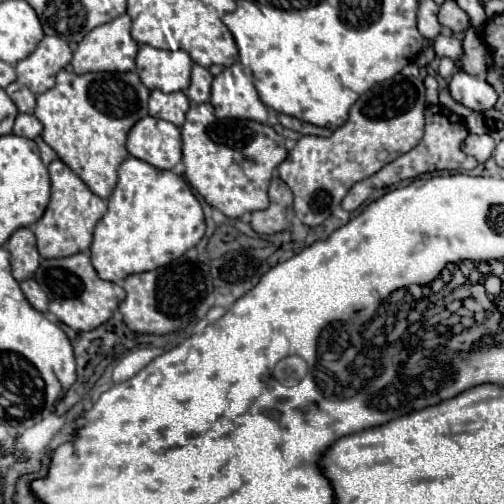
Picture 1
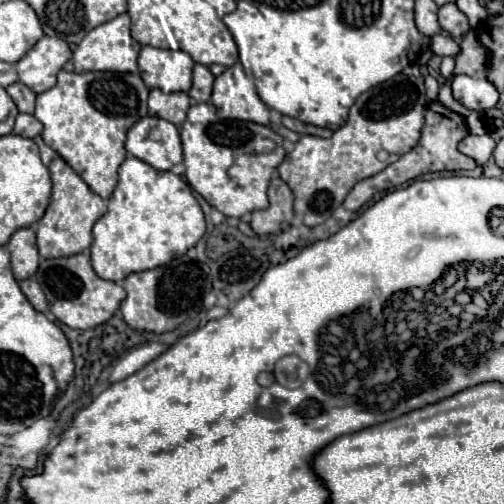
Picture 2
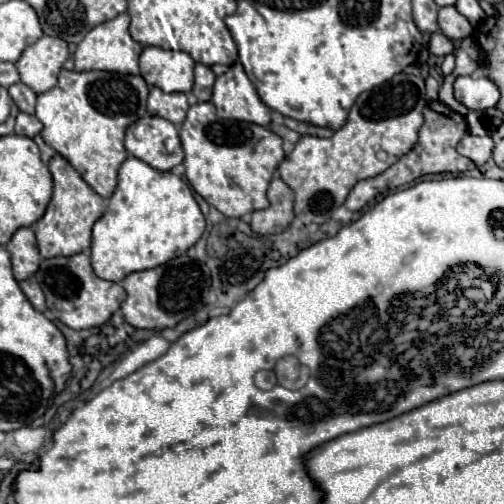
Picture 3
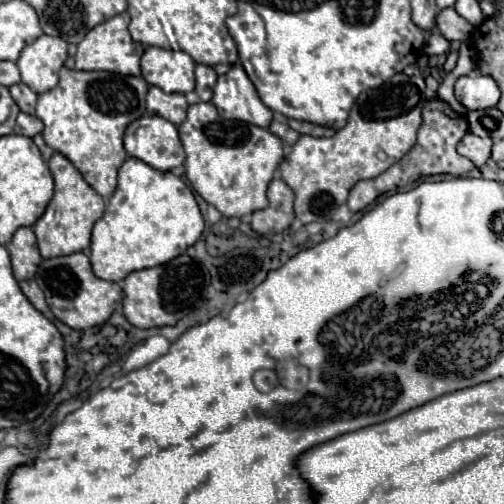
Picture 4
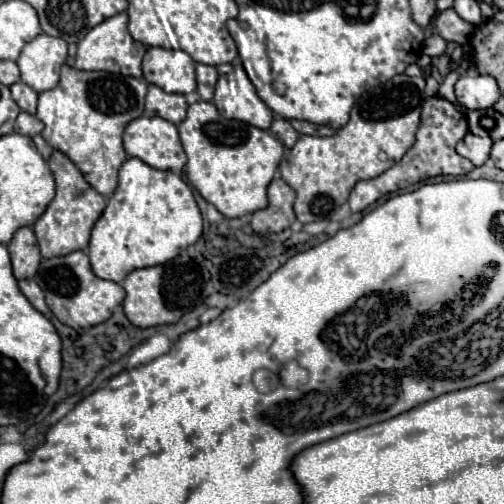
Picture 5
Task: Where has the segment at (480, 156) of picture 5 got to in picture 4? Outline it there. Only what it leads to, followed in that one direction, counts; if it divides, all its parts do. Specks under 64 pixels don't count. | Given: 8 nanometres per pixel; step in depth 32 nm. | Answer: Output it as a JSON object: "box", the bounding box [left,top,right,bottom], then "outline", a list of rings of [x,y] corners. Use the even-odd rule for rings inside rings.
{"box":[458,134,492,166],"outline":[[[466,134],[460,144],[458,144],[458,152],[466,158],[470,158],[476,166],[484,166],[486,160],[490,158],[490,150],[492,150],[492,140],[490,138],[480,138],[474,134]]]}

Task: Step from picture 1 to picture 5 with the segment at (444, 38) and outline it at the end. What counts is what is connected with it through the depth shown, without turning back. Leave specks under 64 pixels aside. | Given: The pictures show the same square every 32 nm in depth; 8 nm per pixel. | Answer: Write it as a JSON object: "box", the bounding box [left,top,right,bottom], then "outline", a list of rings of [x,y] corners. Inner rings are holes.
{"box":[424,32,448,56],"outline":[[[434,32],[424,42],[424,54],[428,54],[428,56],[440,56],[446,52],[446,48],[448,48],[448,42],[438,32]]]}

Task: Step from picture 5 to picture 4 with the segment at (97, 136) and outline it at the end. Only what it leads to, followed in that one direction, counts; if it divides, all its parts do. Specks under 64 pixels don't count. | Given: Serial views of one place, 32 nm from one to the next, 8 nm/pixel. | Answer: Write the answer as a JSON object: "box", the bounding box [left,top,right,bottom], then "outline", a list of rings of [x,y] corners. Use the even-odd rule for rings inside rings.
{"box":[36,68,148,198],"outline":[[[62,68],[58,86],[38,96],[36,116],[44,124],[44,142],[64,154],[104,198],[110,198],[116,190],[118,168],[126,160],[126,150],[122,146],[124,130],[130,122],[146,114],[146,92],[148,84],[142,76]]]}

